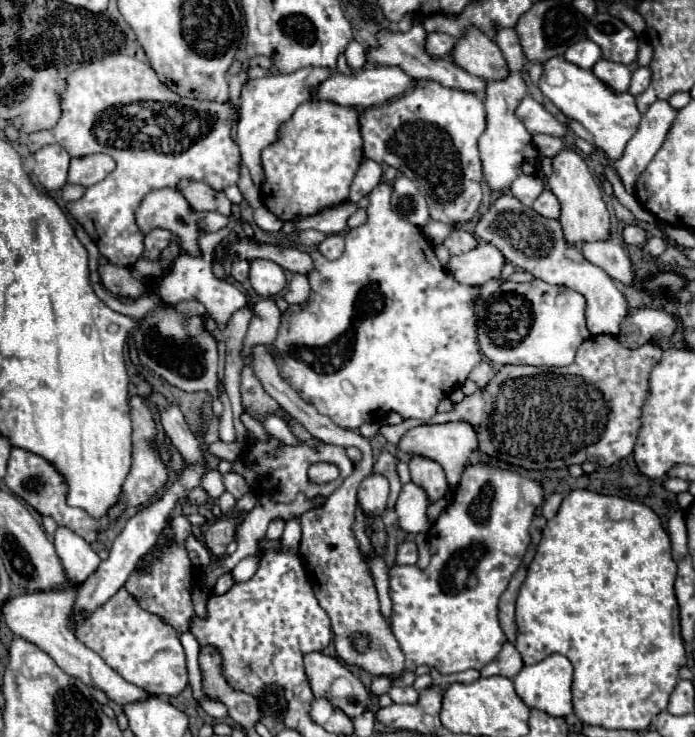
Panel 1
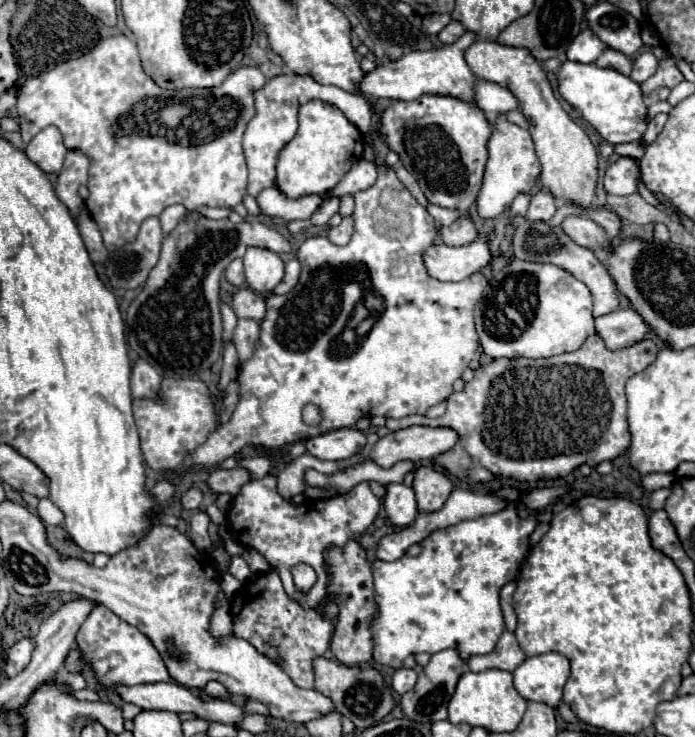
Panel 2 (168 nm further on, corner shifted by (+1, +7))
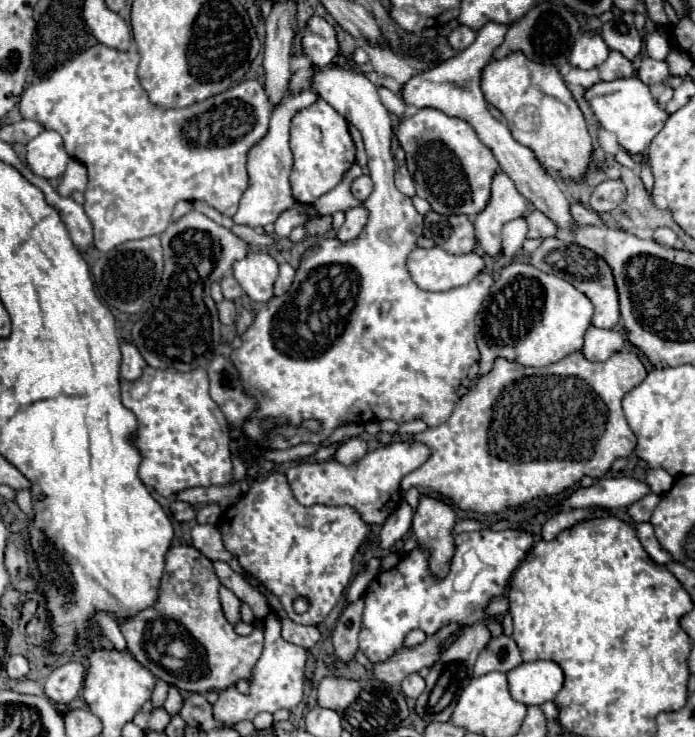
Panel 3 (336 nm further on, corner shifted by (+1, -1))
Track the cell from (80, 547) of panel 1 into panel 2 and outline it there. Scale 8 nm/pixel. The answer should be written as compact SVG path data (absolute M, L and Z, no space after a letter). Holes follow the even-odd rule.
M42 498L38 504L38 516L50 524L50 526L60 526L64 522L64 512L60 512L60 508L56 508L48 498Z

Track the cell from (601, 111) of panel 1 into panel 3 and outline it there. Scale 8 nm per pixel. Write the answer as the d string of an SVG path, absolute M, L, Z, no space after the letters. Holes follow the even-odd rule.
M636 76L620 78L614 82L598 82L586 92L586 100L590 102L600 126L608 132L614 132L620 144L632 156L642 154L650 146L652 138L662 130L664 122L668 120L668 112L658 106L658 102L650 94L650 88Z

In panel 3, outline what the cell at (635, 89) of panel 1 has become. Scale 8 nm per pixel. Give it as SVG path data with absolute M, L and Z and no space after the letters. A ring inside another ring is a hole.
M644 58L642 60L642 66L638 70L638 78L644 82L644 84L658 84L658 82L664 82L666 78L670 76L670 70L668 70L668 64L666 62L658 62L658 60L652 60L652 58Z

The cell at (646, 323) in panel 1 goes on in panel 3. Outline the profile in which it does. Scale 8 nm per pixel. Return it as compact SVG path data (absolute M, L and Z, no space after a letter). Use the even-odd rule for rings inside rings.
M590 326L584 336L582 354L592 362L604 362L610 358L610 354L620 352L622 346L624 346L622 334L614 330L602 330L602 328Z

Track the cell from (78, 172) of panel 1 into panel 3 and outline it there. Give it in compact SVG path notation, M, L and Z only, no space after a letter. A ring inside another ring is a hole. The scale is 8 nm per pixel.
M72 158L68 162L68 168L66 168L66 172L62 176L62 182L58 186L58 194L60 196L70 196L70 192L74 192L74 190L84 190L86 182L88 182L88 174L86 174L84 164L78 162L76 158Z

